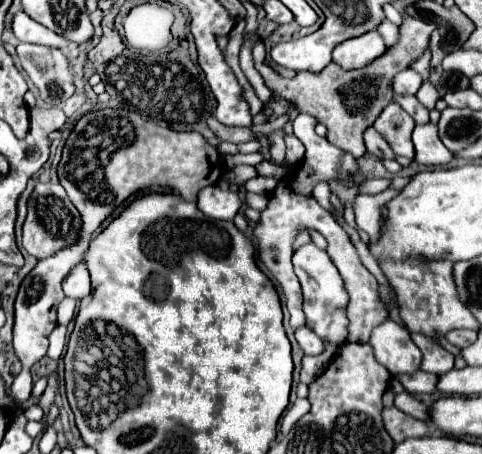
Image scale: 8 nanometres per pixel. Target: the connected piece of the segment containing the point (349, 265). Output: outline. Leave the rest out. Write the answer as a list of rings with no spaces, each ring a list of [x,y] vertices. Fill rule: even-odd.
[[[298,114],[298,118],[294,120],[294,128],[296,128],[296,138],[304,144],[306,152],[304,152],[304,160],[300,166],[296,166],[294,170],[290,170],[280,182],[278,186],[272,190],[272,194],[268,196],[268,206],[260,212],[260,222],[254,228],[254,238],[256,238],[256,256],[258,260],[268,268],[268,272],[274,276],[274,280],[282,286],[284,298],[286,298],[286,308],[290,312],[290,326],[294,330],[306,326],[306,318],[302,312],[302,292],[300,292],[300,282],[292,270],[292,244],[294,238],[300,230],[316,230],[320,232],[326,240],[328,240],[328,254],[332,256],[332,262],[340,268],[340,274],[346,282],[346,290],[350,294],[350,304],[348,304],[348,320],[350,320],[350,336],[348,342],[368,342],[368,336],[372,332],[374,326],[382,324],[388,318],[386,306],[380,300],[378,294],[378,280],[364,268],[364,264],[358,260],[356,248],[352,246],[350,238],[346,236],[346,230],[314,200],[312,190],[318,182],[328,182],[332,180],[346,180],[352,182],[356,186],[356,190],[360,188],[360,184],[366,180],[364,174],[360,174],[358,170],[358,160],[350,154],[344,152],[336,146],[332,146],[326,138],[318,136],[314,132],[314,124],[316,120],[310,114]],[[354,168],[358,170],[358,180],[354,180]]]

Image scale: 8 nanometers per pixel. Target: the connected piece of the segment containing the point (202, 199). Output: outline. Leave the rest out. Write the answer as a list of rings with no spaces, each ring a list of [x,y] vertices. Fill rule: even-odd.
[[[206,186],[198,192],[198,210],[214,220],[232,220],[242,208],[242,202],[236,192],[222,190],[218,186]]]

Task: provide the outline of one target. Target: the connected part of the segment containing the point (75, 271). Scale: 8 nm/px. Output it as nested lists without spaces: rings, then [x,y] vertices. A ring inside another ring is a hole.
[[[78,262],[70,270],[70,274],[66,276],[62,286],[64,286],[66,296],[70,296],[74,300],[80,300],[82,296],[88,296],[90,294],[90,274],[88,274],[88,268],[86,268],[86,262]]]

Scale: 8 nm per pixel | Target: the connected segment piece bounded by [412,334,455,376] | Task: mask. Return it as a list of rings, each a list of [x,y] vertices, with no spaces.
[[[412,334],[412,340],[422,352],[420,370],[438,376],[454,368],[455,356],[444,350],[440,344],[436,344],[434,340],[428,340],[426,334]]]

